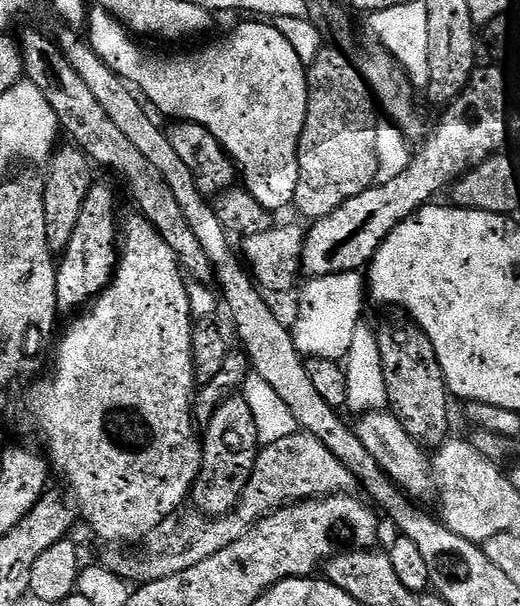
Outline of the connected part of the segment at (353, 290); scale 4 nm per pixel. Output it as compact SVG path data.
M359 273L335 274L322 276L305 281L300 293L300 307L298 308L297 322L291 326L290 331L298 352L308 358L335 358L343 359L350 348L350 340L354 340L354 332L362 325L360 313L364 310L366 302L366 286Z

